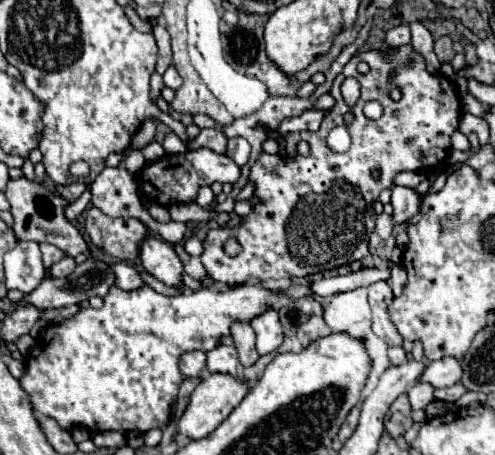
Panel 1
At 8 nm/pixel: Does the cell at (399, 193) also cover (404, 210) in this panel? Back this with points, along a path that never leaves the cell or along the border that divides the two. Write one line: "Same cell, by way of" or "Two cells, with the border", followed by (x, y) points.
Same cell, by way of (401, 202)

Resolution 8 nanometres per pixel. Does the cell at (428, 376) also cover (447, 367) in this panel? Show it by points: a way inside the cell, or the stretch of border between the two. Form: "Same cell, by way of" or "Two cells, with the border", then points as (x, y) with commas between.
Same cell, by way of (437, 371)

